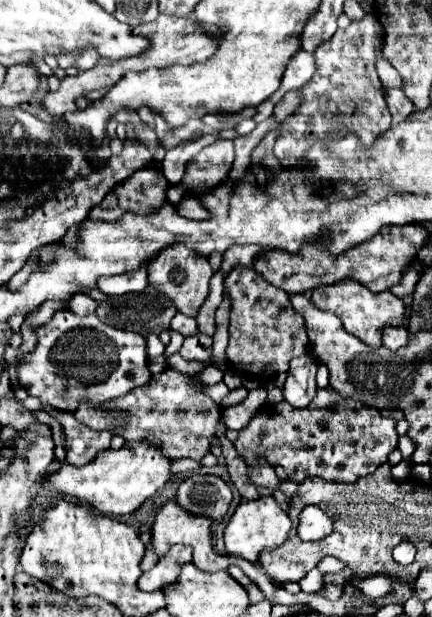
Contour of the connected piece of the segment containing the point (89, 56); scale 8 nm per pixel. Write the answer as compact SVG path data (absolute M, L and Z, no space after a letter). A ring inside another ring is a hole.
M88 47L88 49L74 61L74 67L76 67L78 71L88 71L88 69L94 67L96 61L98 61L98 53L96 53L96 49L94 49L94 47Z

